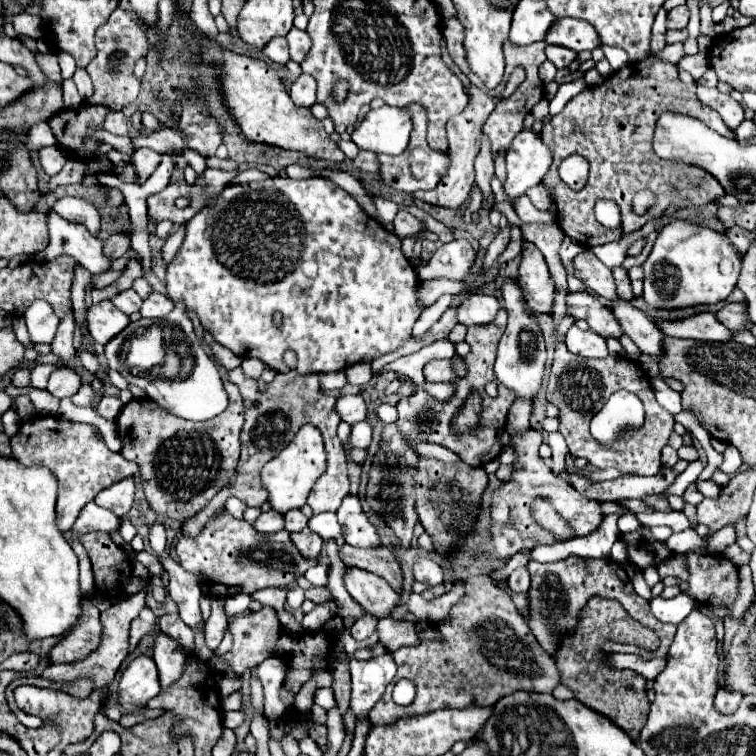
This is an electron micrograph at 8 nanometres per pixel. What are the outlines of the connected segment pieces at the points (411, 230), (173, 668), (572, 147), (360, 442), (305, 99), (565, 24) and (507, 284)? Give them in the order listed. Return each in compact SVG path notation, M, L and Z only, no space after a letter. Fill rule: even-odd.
M406 210L398 212L398 216L394 220L394 226L396 226L396 232L400 236L412 236L412 234L418 234L418 232L424 230L424 224L418 218L414 218L410 212L406 212Z
M164 632L156 634L152 658L158 666L162 688L168 688L174 680L178 680L178 676L182 676L182 664L186 660L186 652L178 644L178 640L170 638L168 634Z
M654 56L624 66L622 70L614 72L614 76L606 78L604 84L600 86L586 86L578 96L574 96L564 106L564 110L558 116L554 116L548 124L544 124L540 134L542 140L550 144L550 150L554 152L554 162L546 172L546 176L542 178L542 184L550 186L556 194L556 218L558 226L566 236L574 238L582 246L618 242L622 234L640 230L650 218L662 216L670 206L676 208L688 208L692 204L700 206L700 202L694 202L694 188L704 188L704 192L712 202L726 194L724 188L718 184L718 180L700 166L688 166L678 162L678 178L676 178L676 162L662 160L654 154L652 136L656 122L664 112L678 112L698 118L704 124L716 124L708 128L714 128L722 136L734 138L734 132L722 122L720 114L698 100L696 84L684 84L676 74L674 64L662 62ZM570 154L582 154L590 162L590 178L586 188L580 192L570 190L558 176L560 162ZM644 188L652 190L658 196L658 202L650 212L638 216L632 212L632 198L636 192ZM598 198L612 198L618 202L618 206L622 208L620 230L612 232L596 222L594 202Z
M367 421L358 422L352 425L350 442L358 448L368 448L372 441L372 427Z
M302 74L290 88L290 98L296 106L312 108L316 104L316 84L310 74Z
M562 18L556 22L556 28L550 30L550 36L546 36L546 44L558 44L574 52L582 52L582 50L594 50L602 42L594 26L588 24L586 20Z
M506 278L500 290L502 290L504 308L508 312L508 322L506 322L506 330L500 338L500 344L498 344L498 358L496 358L496 366L494 366L496 380L502 382L504 386L512 388L516 392L516 396L526 396L526 398L534 400L536 390L542 384L544 364L546 364L544 336L542 336L538 324L528 316L528 312L524 308L524 296L522 296L518 280Z

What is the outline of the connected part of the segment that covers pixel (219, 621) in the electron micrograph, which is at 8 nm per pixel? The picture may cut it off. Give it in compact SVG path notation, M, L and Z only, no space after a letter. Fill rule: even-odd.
M212 598L212 614L206 620L206 644L210 650L216 650L222 642L227 627L228 618L224 612L224 598Z

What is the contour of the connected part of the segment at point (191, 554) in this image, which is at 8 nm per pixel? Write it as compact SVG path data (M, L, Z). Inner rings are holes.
M226 510L208 520L200 534L182 534L176 544L176 554L184 570L202 576L202 592L208 596L254 594L262 588L286 586L318 564L318 558L310 560L298 552L286 530L276 534L260 534L248 522L232 518Z

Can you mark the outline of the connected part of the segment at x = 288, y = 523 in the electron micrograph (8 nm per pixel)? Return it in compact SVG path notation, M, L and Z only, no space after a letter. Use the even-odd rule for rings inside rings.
M300 510L288 512L288 514L284 516L284 528L286 528L288 532L300 532L306 524L308 524L308 520L306 520L306 516L304 516Z

